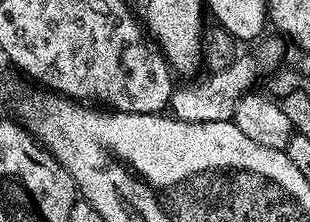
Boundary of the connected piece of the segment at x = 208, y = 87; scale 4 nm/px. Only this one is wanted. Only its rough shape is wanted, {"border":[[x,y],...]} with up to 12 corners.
{"border":[[286,39],[258,41],[196,84],[176,87],[170,115],[185,122],[231,120],[259,75],[284,63]]}

